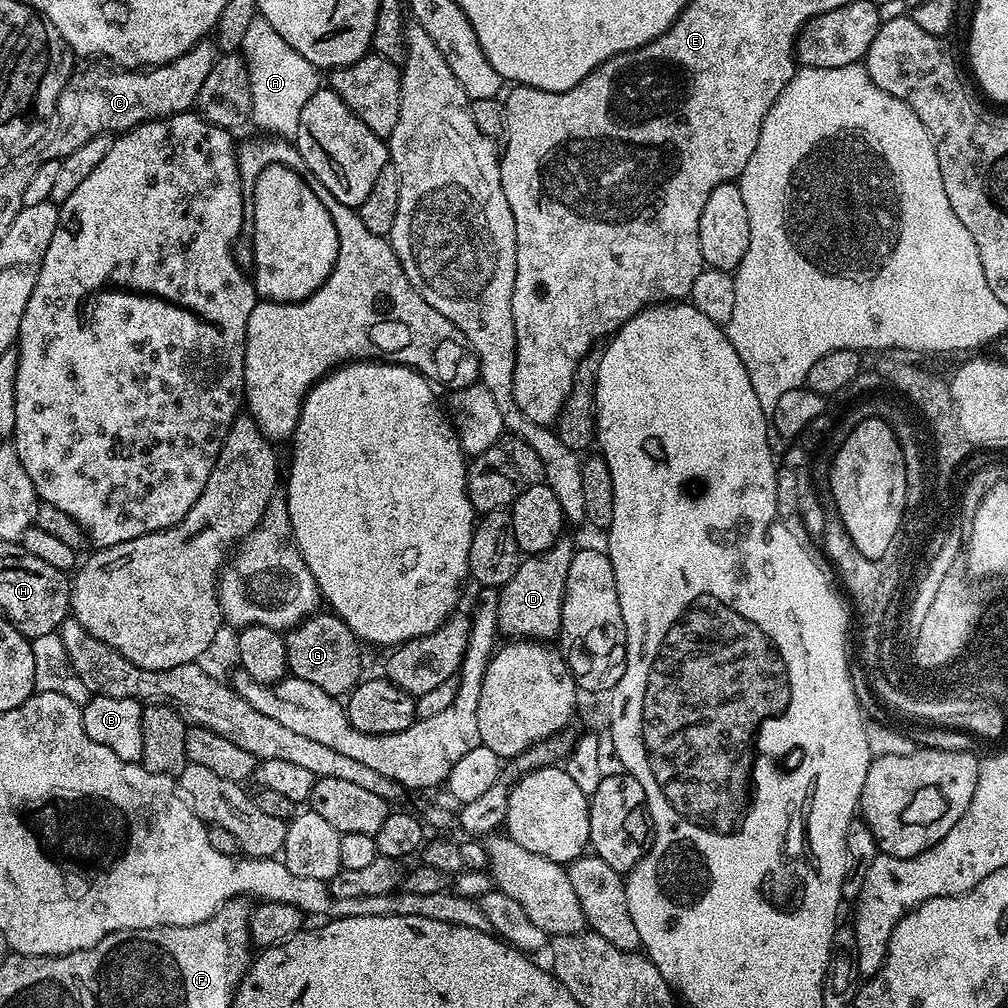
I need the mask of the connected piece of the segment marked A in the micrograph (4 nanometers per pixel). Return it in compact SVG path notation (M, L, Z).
M259 18L250 21L246 26L246 34L242 34L240 52L244 61L248 63L248 73L250 74L251 123L253 125L256 123L261 128L259 131L269 137L283 138L289 142L295 141L298 134L298 118L302 115L302 106L306 106L306 102L310 102L310 98L314 98L316 91L322 87L321 73L302 54L298 54L298 51L292 49L290 44L270 26L270 22Z

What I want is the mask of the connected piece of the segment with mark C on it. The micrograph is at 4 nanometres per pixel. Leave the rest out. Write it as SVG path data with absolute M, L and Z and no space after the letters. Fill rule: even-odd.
M205 38L169 64L157 64L143 70L100 68L90 73L81 82L80 88L75 88L75 83L69 82L56 103L53 150L63 153L73 145L90 142L90 138L95 136L129 132L146 120L165 120L167 116L189 111L196 104L198 90L202 90L202 82L206 82L217 59L215 43Z

